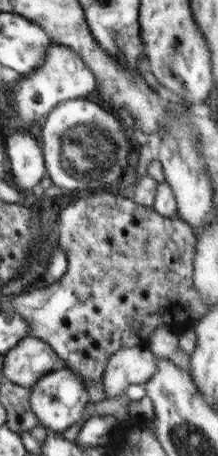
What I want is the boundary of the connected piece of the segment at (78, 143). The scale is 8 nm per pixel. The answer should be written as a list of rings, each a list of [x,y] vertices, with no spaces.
[[[91,98],[64,100],[51,113],[41,130],[42,155],[46,176],[59,188],[87,190],[111,184],[127,164],[127,156],[134,145],[125,137],[122,119],[117,119],[102,102],[93,104]]]

